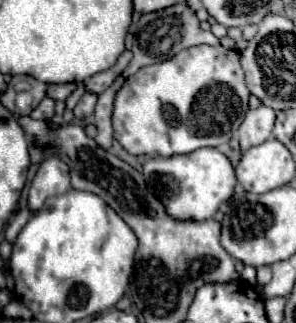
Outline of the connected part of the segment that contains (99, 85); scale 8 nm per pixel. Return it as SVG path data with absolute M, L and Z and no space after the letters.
M123 51L121 53L121 57L117 59L117 63L111 67L111 69L107 69L107 71L101 71L101 73L97 73L97 75L93 75L91 79L87 79L85 81L85 91L89 91L89 93L95 93L95 95L101 95L119 75L121 75L121 71L129 65L129 61L131 61L131 51Z

